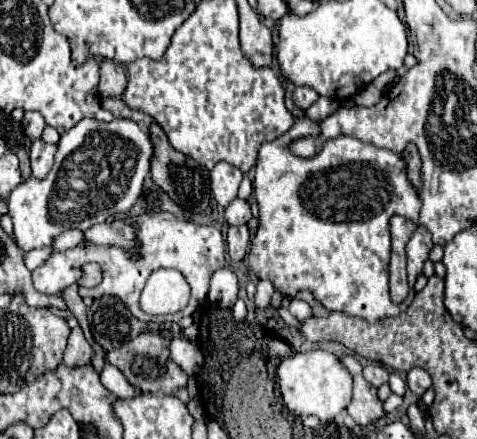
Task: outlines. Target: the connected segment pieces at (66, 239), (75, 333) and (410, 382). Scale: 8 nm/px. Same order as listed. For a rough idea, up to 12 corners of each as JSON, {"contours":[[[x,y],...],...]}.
{"contours":[[[79,229],[59,235],[55,241],[55,251],[73,249],[83,241]],[[82,329],[71,330],[62,362],[83,367],[91,359]],[[419,367],[407,373],[407,387],[417,397],[431,387],[431,377]]]}

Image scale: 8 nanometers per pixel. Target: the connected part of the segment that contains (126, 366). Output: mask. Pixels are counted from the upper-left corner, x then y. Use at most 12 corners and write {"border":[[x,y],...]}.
{"border":[[141,333],[105,359],[143,393],[175,395],[187,373],[169,339]]}

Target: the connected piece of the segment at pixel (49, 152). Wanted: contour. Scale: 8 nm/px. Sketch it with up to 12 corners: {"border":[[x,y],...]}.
{"border":[[33,141],[33,177],[51,171],[57,145]]}

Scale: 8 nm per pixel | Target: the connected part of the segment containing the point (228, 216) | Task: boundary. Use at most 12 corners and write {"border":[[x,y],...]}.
{"border":[[235,199],[225,207],[227,225],[251,219],[249,203]]}

